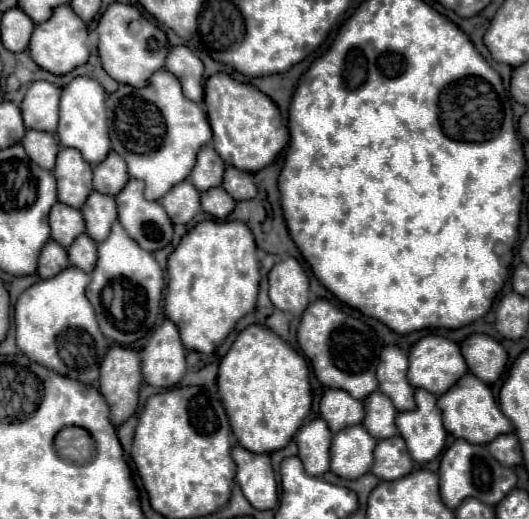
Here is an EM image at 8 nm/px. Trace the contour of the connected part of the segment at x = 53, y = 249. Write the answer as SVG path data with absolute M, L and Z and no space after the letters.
M49 240L39 256L39 266L37 266L37 274L41 278L53 278L53 274L59 274L63 268L69 266L67 260L67 250L63 246L59 246L57 242Z

